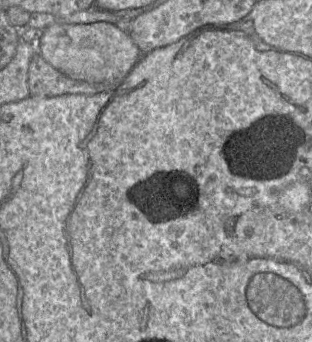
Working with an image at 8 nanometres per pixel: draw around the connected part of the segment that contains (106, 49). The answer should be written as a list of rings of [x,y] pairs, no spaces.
[[[57,21],[44,29],[38,52],[66,76],[89,83],[120,85],[143,55],[129,34],[115,24],[67,24]]]

